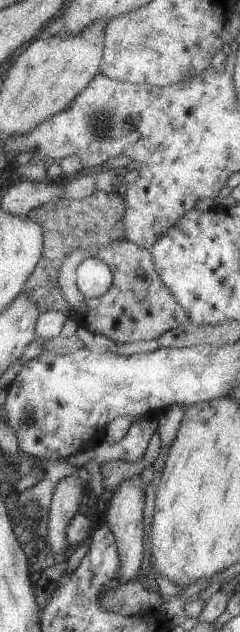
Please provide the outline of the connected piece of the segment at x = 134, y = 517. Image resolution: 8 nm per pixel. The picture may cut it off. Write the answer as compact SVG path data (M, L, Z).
M133 476L122 480L118 484L109 498L107 504L107 512L105 512L105 522L109 526L117 545L117 556L119 556L119 572L117 572L117 580L121 583L129 582L129 580L136 580L137 572L141 566L142 560L142 544L143 540L143 503L145 496L143 491L145 486L141 482L141 476Z

